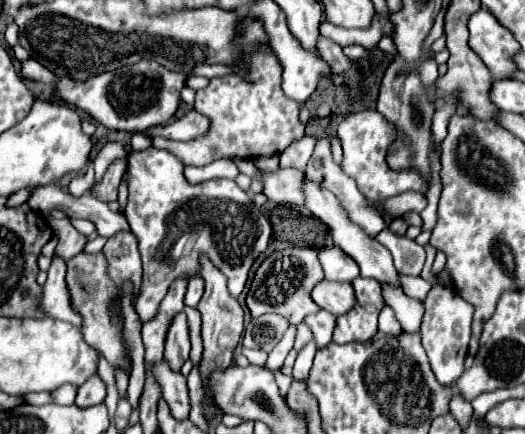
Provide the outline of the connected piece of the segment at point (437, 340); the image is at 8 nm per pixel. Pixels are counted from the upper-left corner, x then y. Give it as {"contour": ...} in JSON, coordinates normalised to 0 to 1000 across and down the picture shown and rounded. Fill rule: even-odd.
{"contour":[[[813,562],[808,567],[811,578],[811,604],[808,608],[808,622],[804,622],[804,641],[815,645],[823,654],[811,691],[808,691],[808,705],[811,705],[811,719],[808,719],[808,733],[804,733],[804,751],[800,751],[800,774],[804,774],[804,797],[815,816],[815,829],[819,829],[819,843],[823,843],[823,857],[830,862],[830,876],[846,889],[869,880],[876,871],[876,862],[884,857],[884,825],[888,825],[888,811],[891,811],[891,788],[895,788],[895,747],[899,747],[899,724],[903,724],[903,705],[884,696],[869,668],[853,664],[853,659],[842,659],[834,645],[830,645],[830,631],[823,631],[823,611],[830,588],[830,574]]]}

